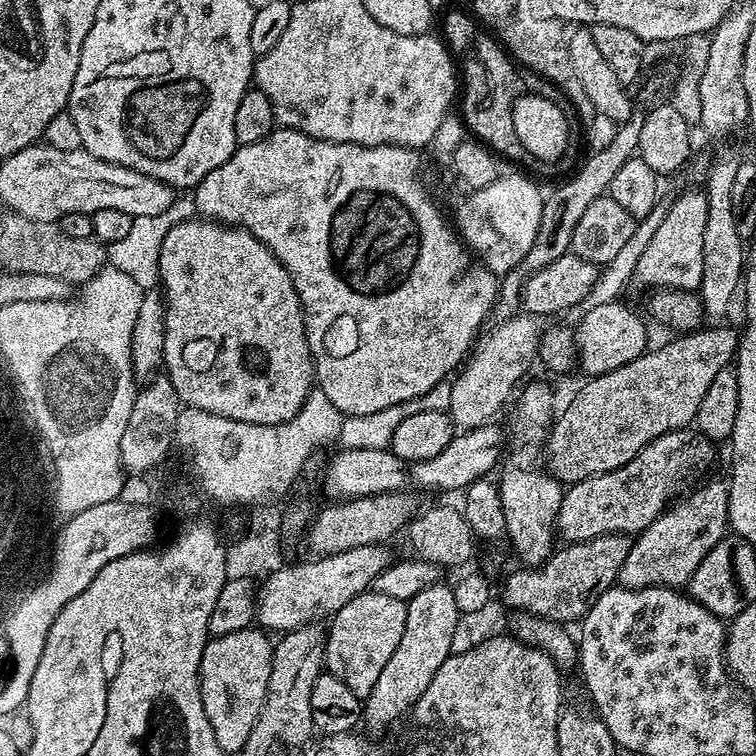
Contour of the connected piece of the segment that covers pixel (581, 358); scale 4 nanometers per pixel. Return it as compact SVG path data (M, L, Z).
M622 303L593 308L574 328L578 364L581 369L584 367L585 377L596 377L617 370L618 367L633 362L649 347L648 328L644 325L643 318Z

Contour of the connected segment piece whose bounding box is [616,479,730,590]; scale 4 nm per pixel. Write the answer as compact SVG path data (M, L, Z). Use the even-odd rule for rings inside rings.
M705 479L701 488L696 488L692 493L681 495L671 506L659 516L650 526L646 526L643 532L633 539L630 546L630 554L626 554L626 562L618 570L616 584L630 590L642 590L643 588L675 588L687 585L688 580L698 570L702 558L718 546L720 539L729 531L728 522L728 484L720 480Z

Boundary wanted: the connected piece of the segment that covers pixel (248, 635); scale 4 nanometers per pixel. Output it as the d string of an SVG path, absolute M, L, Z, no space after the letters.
M259 627L243 628L234 634L214 636L209 639L200 663L200 693L206 706L206 716L218 738L218 746L226 754L239 754L246 746L246 738L250 738L250 730L254 730L254 722L258 722L258 714L264 705L266 690L270 682L272 669L273 641Z

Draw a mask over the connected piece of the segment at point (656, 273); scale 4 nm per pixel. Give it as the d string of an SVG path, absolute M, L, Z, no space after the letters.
M703 191L684 192L673 199L669 213L638 259L635 283L647 290L673 288L695 293L703 278L703 231L706 230L707 198Z

